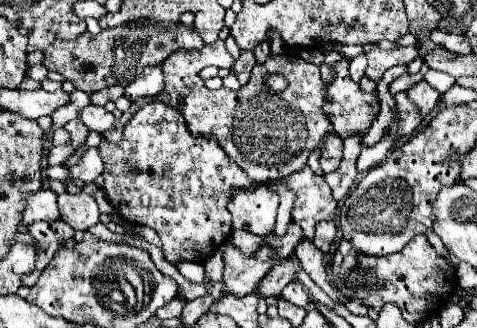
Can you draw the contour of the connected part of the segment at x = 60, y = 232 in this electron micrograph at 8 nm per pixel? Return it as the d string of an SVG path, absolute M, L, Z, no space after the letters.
M57 220L57 222L33 222L33 226L29 226L27 232L39 244L35 270L21 278L21 286L31 288L31 286L35 286L39 274L43 274L45 266L49 264L49 260L53 258L57 248L61 248L61 242L67 240L67 238L73 238L73 228L69 224L65 224L63 220Z

